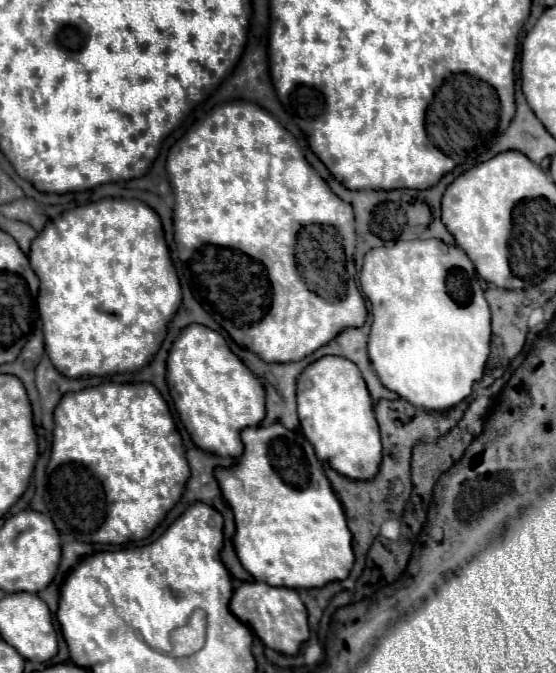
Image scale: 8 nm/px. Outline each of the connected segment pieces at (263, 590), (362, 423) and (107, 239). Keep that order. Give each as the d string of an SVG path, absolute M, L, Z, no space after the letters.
M244 581L234 589L228 607L236 619L240 619L244 625L250 625L254 635L260 637L262 643L274 651L280 651L286 655L296 655L300 651L300 645L310 635L306 607L294 589L270 587L270 585L258 583L258 581L252 581L252 583Z
M324 355L300 373L296 397L302 433L314 445L316 457L350 479L372 479L382 461L382 445L374 403L358 367L344 357Z
M100 199L96 203L88 203L76 209L70 209L66 213L62 213L56 223L50 221L42 235L38 239L32 241L30 247L30 265L34 269L34 273L40 279L40 293L38 293L38 313L42 322L42 331L44 345L50 361L64 377L80 377L80 375L114 375L114 373L124 373L124 371L138 371L140 367L144 367L154 353L158 351L158 347L162 345L164 337L166 337L166 327L168 321L172 319L172 315L176 313L180 301L182 301L182 291L180 291L180 281L178 275L174 271L170 253L168 253L168 245L164 241L164 233L162 233L162 225L160 225L160 217L158 213L148 207L146 203L138 201L138 199Z

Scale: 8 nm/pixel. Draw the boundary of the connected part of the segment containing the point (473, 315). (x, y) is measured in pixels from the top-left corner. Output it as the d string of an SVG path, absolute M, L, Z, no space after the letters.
M414 239L414 241L396 241L392 247L370 249L364 255L364 265L362 265L362 271L360 271L360 289L366 295L366 299L370 301L372 317L374 317L372 329L370 329L370 341L368 341L370 363L374 365L374 371L378 373L378 377L380 377L382 385L386 385L386 389L398 393L402 399L406 399L412 405L418 405L426 411L446 411L446 409L454 407L456 403L460 403L462 399L466 399L472 393L474 381L482 379L484 363L486 363L488 353L490 353L490 309L488 309L488 303L484 299L484 291L480 287L474 265L460 247L446 245L440 239L424 239L424 241Z

